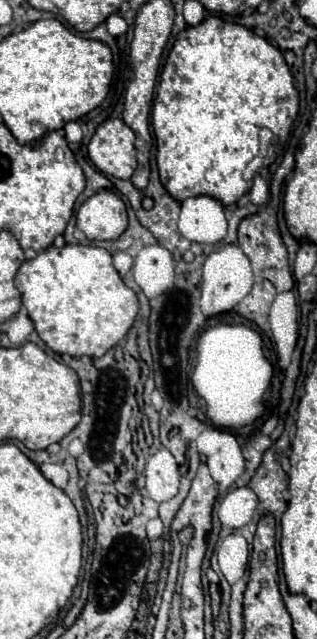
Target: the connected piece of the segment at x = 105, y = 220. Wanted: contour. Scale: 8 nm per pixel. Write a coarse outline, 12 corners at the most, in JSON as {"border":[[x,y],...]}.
{"border":[[99,190],[79,206],[89,240],[117,240],[127,228],[123,200]]}

